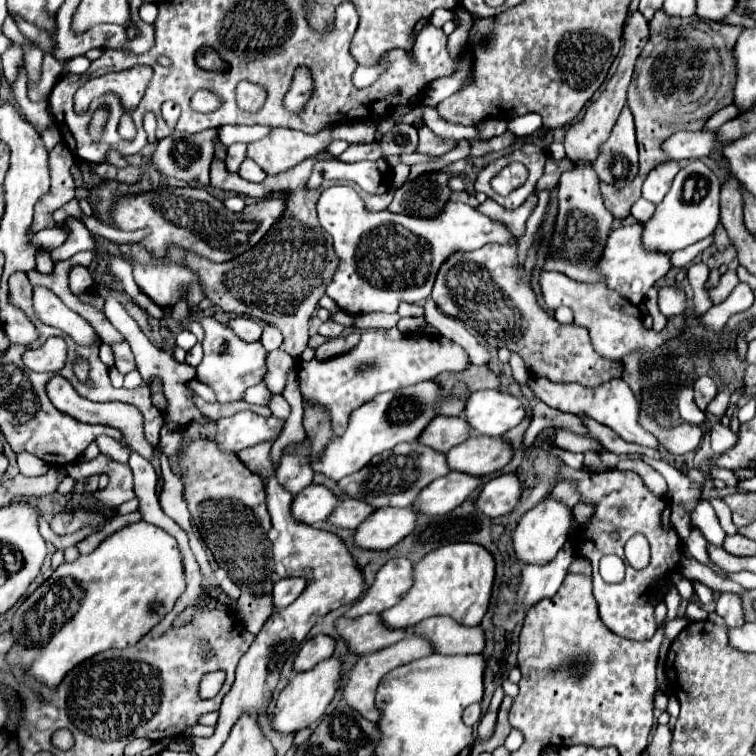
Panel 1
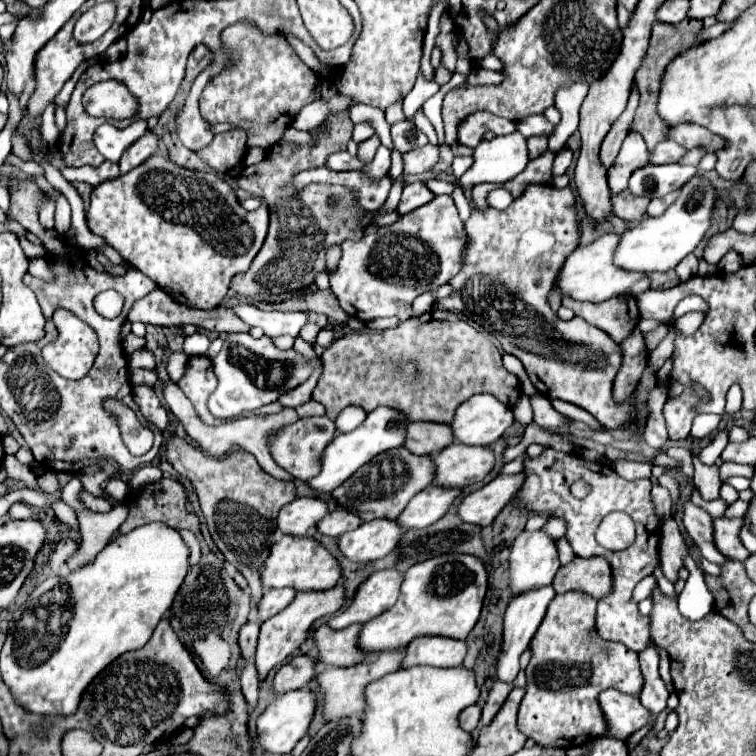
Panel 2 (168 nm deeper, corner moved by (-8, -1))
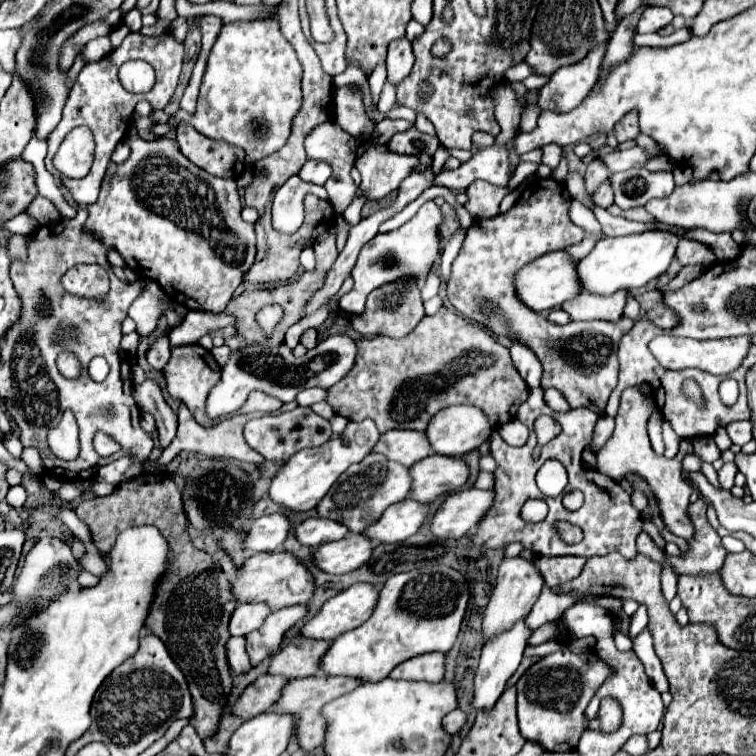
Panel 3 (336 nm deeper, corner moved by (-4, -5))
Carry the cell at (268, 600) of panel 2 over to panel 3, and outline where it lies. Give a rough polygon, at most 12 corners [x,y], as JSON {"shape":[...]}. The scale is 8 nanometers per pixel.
{"shape":[[240,604],[230,618],[230,634],[260,628],[272,610]]}

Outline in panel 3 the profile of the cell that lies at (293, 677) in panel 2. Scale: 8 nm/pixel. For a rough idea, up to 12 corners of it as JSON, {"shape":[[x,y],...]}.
{"shape":[[260,676],[244,688],[232,714],[246,720],[268,712],[286,678]]}

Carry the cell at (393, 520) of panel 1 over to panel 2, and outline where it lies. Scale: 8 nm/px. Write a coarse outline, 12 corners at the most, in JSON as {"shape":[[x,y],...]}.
{"shape":[[398,520],[362,522],[340,536],[354,562],[374,562],[394,550]]}

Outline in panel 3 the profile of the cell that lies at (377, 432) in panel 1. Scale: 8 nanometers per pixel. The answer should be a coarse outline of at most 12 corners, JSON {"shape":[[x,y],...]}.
{"shape":[[348,422],[338,438],[304,448],[272,478],[270,500],[308,512],[380,432]]}

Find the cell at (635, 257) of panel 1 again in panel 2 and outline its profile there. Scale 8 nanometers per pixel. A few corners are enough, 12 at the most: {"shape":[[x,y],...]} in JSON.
{"shape":[[622,234],[576,248],[556,280],[564,296],[602,302],[650,290],[650,276],[614,268]]}

